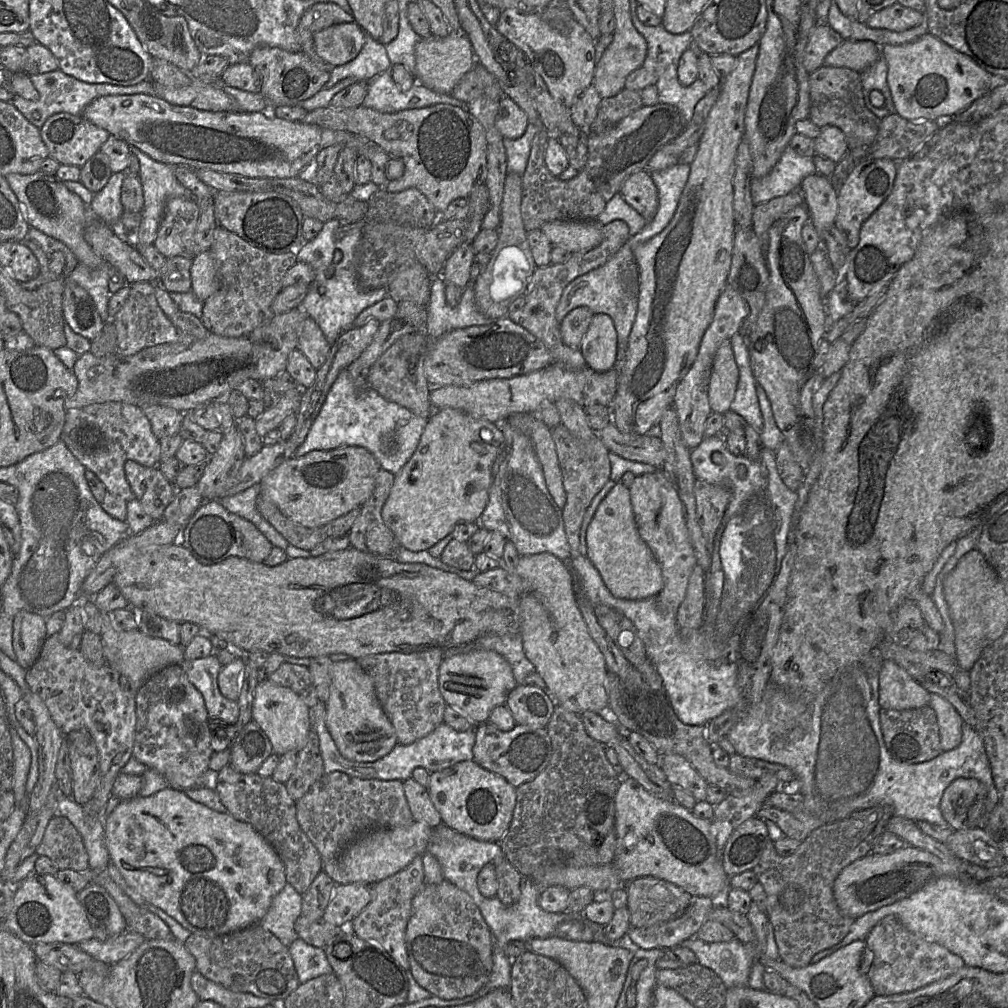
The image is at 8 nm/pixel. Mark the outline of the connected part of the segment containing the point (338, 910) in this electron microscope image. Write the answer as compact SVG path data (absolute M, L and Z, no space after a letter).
M360 882L338 884L335 886L322 917L322 920L335 927L341 927L353 919L372 899L371 886Z

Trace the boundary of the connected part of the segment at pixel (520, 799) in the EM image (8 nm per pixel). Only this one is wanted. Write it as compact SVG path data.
M556 705L554 713L545 728L548 731L552 746L550 762L545 770L542 771L534 780L526 782L516 788L516 805L512 821L506 834L498 842L495 842L501 847L504 857L508 860L508 862L522 875L524 879L530 880L535 886L536 880L539 879L539 869L543 869L554 862L562 862L565 865L574 867L599 866L612 863L617 847L617 834L615 829L615 795L623 778L617 775L608 761L605 755L606 746L592 739L588 735L580 715L564 708L561 705Z

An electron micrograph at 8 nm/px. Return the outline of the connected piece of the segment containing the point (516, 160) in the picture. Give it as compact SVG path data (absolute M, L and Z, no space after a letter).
M529 122L525 133L520 138L504 138L508 173L523 175L527 167L532 141L541 129L543 127L540 124Z

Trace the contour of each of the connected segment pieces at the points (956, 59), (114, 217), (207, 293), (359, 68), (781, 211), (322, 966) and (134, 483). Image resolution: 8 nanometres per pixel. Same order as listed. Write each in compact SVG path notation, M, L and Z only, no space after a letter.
M931 33L901 45L884 45L881 56L887 63L887 83L890 89L894 112L910 121L947 121L968 108L973 101L1007 82L978 66L969 56L947 45Z
M125 172L112 173L107 184L97 193L88 190L80 181L61 181L70 191L89 205L99 220L115 229L123 214L121 188Z
M211 250L197 254L191 268L192 291L205 302L219 288L219 278Z
M368 34L365 45L357 57L331 69L330 78L325 88L330 88L348 77L370 82L391 68L392 64L386 52L386 45L381 44Z
M797 189L755 206L752 227L764 252L768 248L771 225L787 212L802 204L804 204L804 197Z
M297 938L289 946L289 951L301 984L318 976L333 973L324 948L314 947Z
M132 460L125 462L124 470L130 488L144 511L154 522L162 520L177 491L173 483L158 467L145 467Z

